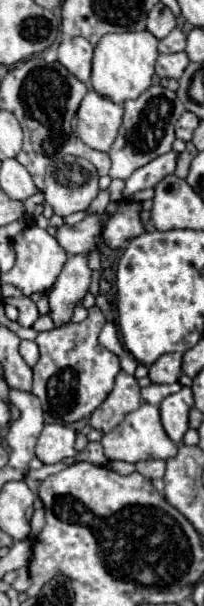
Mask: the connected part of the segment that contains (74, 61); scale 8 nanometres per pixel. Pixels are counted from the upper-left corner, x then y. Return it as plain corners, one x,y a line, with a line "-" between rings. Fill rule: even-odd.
85,38
63,40
59,44
59,62
85,84
89,84
91,80
91,60
93,60
93,46

